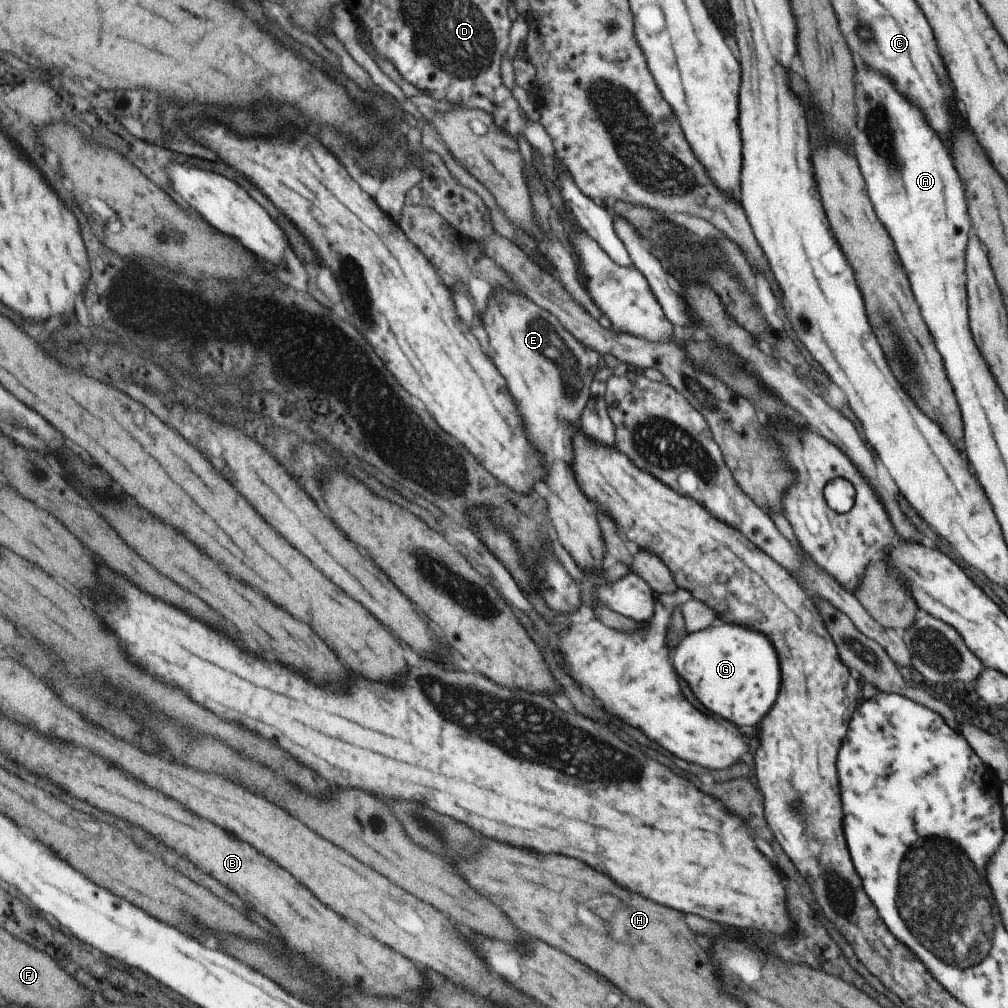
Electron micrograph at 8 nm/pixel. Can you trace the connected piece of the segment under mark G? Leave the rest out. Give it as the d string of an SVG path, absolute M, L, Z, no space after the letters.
M714 618L707 628L688 633L675 647L672 656L675 672L687 682L695 698L709 712L732 722L735 726L755 726L773 706L779 692L779 662L769 640L749 628L731 626Z

